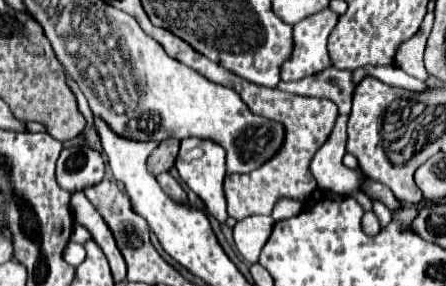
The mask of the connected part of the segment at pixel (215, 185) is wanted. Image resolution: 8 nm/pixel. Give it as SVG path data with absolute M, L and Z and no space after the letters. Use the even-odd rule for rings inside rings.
M183 139L181 141L181 149L179 149L179 157L175 161L175 167L181 175L181 179L189 185L189 189L193 189L203 201L207 211L219 221L225 223L227 221L227 201L225 201L225 191L223 191L223 179L225 179L225 151L213 143L213 141L205 141L205 139ZM193 149L201 151L201 157L193 157Z

